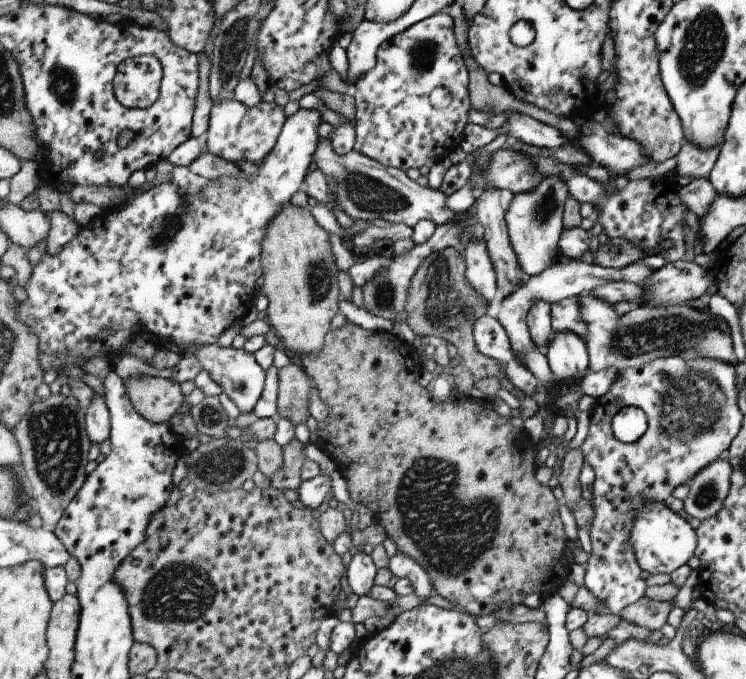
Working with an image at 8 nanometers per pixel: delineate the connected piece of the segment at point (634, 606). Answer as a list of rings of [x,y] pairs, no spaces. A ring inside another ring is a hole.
[[[643,596],[621,610],[619,617],[623,621],[657,633],[665,624],[667,613],[671,608],[673,607],[670,602],[658,602]]]

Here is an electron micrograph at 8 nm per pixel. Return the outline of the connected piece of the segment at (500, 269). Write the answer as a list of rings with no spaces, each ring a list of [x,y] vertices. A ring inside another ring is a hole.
[[[486,189],[482,195],[478,196],[479,199],[476,202],[477,214],[475,218],[475,220],[482,224],[485,230],[483,239],[488,244],[488,253],[496,270],[499,297],[502,300],[511,296],[527,280],[526,273],[519,260],[518,252],[515,250],[510,239],[506,219],[507,196],[508,194],[504,189]]]

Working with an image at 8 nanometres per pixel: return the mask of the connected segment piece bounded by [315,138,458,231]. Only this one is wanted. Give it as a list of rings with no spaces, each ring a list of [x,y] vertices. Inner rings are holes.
[[[322,138],[315,158],[318,168],[323,170],[328,178],[336,180],[339,187],[335,192],[337,206],[353,219],[371,221],[373,218],[382,218],[390,224],[403,224],[406,231],[417,226],[419,220],[423,219],[432,221],[436,227],[456,221],[458,214],[446,206],[447,195],[431,186],[421,186],[417,180],[411,180],[403,169],[385,166],[356,150],[339,156],[329,139]]]

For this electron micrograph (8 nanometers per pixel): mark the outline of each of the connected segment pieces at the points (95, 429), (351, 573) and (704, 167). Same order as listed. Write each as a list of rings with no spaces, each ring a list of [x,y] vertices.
[[[93,390],[93,399],[86,411],[86,429],[92,443],[99,446],[110,438],[112,431],[111,413],[104,395]]]
[[[356,551],[346,572],[349,582],[349,591],[355,592],[359,597],[367,596],[375,584],[377,566],[373,558],[365,551]]]
[[[683,142],[679,152],[675,155],[676,166],[673,177],[683,176],[689,180],[707,179],[719,149],[719,145],[710,149],[701,149],[695,144]]]

